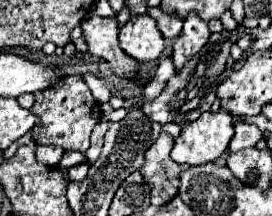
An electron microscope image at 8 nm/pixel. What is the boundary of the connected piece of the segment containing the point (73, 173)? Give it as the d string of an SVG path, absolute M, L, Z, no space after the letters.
M77 164L77 166L71 166L67 168L67 178L73 180L73 182L79 182L87 176L87 170L89 170L89 164Z

